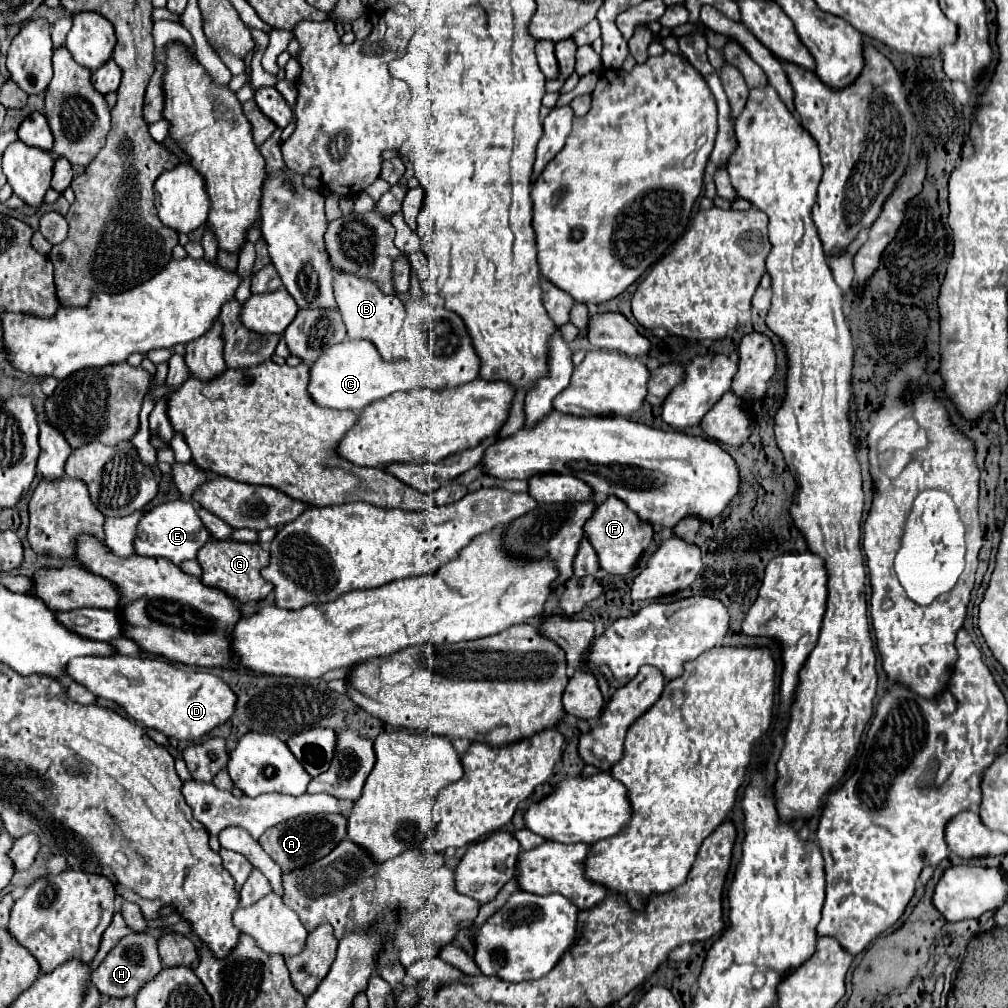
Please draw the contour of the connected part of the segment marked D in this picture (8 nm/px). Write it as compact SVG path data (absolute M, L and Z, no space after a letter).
M90 655L70 659L66 675L84 685L96 697L110 699L146 729L156 729L166 737L196 741L234 713L234 693L216 675L198 669L180 669L164 659L140 655Z

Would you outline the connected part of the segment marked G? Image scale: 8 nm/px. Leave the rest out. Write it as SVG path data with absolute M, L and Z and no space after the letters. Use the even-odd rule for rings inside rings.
M210 539L198 551L198 563L202 567L202 583L208 587L216 587L222 593L238 599L240 603L260 601L272 591L272 583L268 583L260 571L268 565L270 553L264 551L258 543L238 543L238 541L216 541Z

